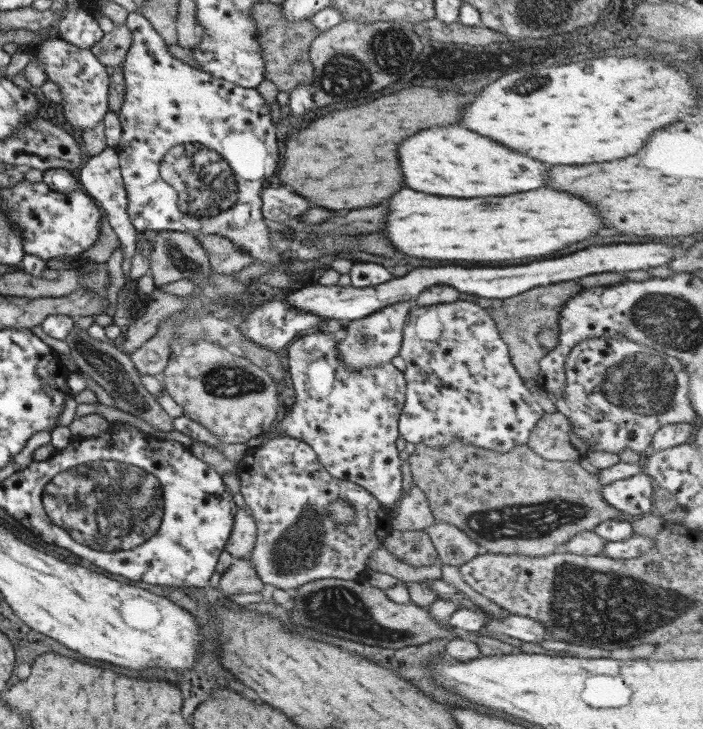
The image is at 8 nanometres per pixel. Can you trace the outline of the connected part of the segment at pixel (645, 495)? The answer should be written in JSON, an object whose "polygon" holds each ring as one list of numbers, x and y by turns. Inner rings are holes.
{"polygon":[[640,472,628,478,603,485,602,498,625,516,644,516,654,511,652,504,653,478]]}

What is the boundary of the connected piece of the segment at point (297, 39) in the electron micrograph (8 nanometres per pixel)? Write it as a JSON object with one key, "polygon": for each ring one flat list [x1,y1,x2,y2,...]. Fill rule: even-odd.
{"polygon":[[258,2,253,6,251,16,260,34,258,43,262,45,260,49,266,61,265,79,272,81,279,92,291,92,302,83,312,87,314,66,310,61,308,50,320,32,312,24,311,19,297,22,286,20,281,10,281,3,272,4,271,2]]}

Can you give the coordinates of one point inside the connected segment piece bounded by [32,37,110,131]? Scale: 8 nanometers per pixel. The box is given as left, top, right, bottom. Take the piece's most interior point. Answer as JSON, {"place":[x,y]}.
{"place":[84,83]}

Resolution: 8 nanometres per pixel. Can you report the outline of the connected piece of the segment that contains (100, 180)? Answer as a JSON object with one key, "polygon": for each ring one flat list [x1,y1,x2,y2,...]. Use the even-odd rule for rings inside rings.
{"polygon":[[107,146,100,154,91,156,85,164,82,164,80,168,80,184,84,187,83,190,105,210,105,215,119,238,123,256,132,260,132,257,136,254,136,234,138,234,139,230,136,230,128,214,129,200,126,196,120,172,117,148]]}

